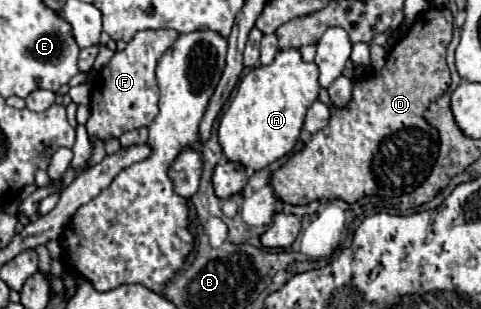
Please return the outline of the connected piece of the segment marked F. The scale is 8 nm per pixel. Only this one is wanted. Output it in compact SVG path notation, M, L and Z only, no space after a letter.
M137 31L123 51L115 51L111 61L95 75L91 91L91 117L87 121L89 137L121 137L125 131L149 127L159 113L159 89L155 83L155 65L159 57L175 43L177 31Z

